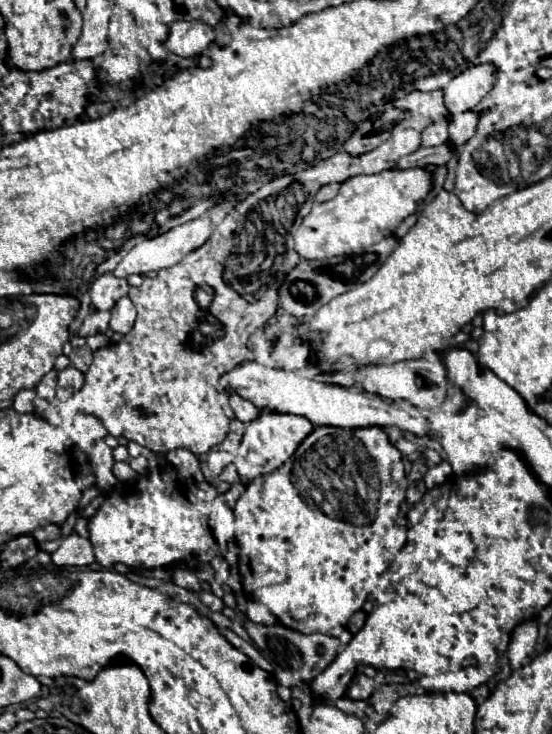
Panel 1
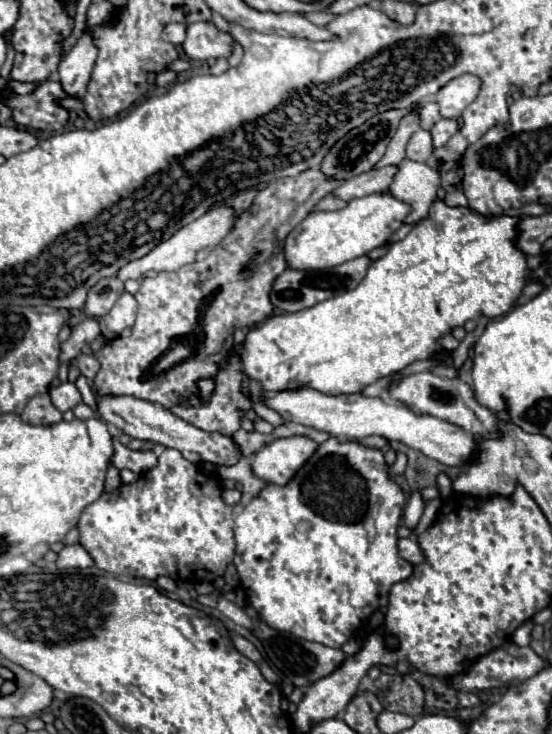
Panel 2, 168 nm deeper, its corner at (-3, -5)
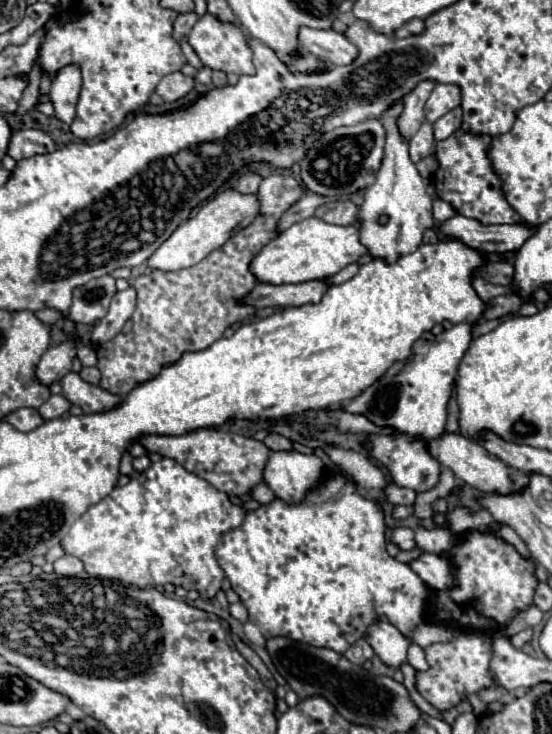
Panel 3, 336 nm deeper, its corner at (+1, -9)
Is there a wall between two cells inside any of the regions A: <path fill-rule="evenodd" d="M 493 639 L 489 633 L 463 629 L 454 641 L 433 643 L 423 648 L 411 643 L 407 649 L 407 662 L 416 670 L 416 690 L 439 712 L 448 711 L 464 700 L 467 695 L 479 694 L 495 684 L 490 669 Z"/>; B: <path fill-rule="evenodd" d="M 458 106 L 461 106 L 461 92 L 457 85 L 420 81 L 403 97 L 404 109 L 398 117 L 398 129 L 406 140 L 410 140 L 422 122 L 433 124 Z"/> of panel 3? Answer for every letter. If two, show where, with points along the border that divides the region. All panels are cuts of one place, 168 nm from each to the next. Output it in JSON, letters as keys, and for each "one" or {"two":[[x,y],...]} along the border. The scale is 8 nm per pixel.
{"A":{"two":[[423,648],[425,661],[428,666],[425,670],[417,670]]},"B":{"two":[[436,82],[425,100],[423,107],[425,120]]}}

